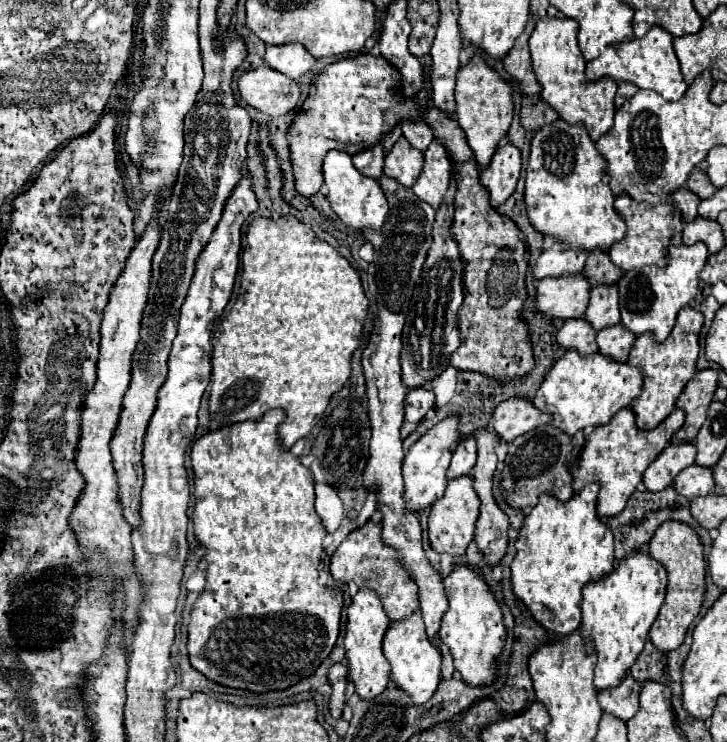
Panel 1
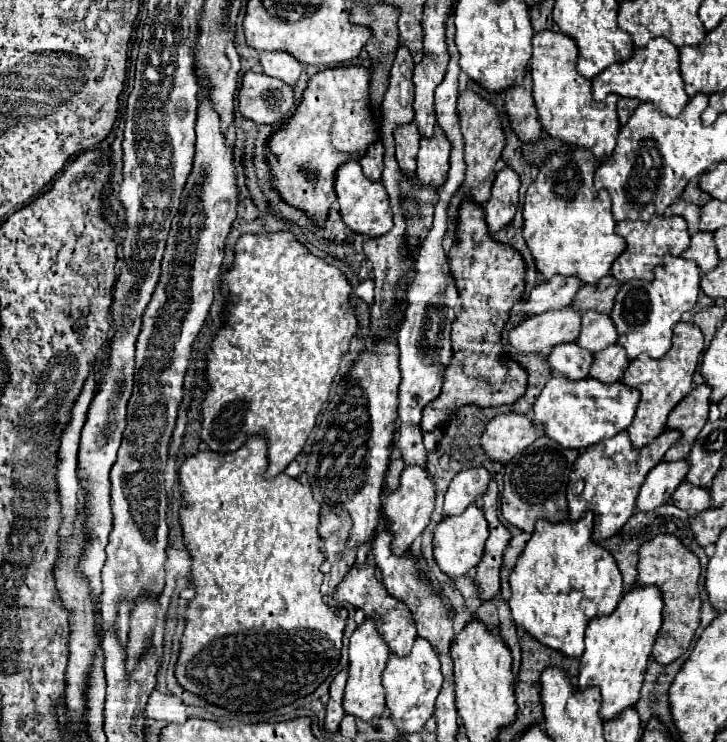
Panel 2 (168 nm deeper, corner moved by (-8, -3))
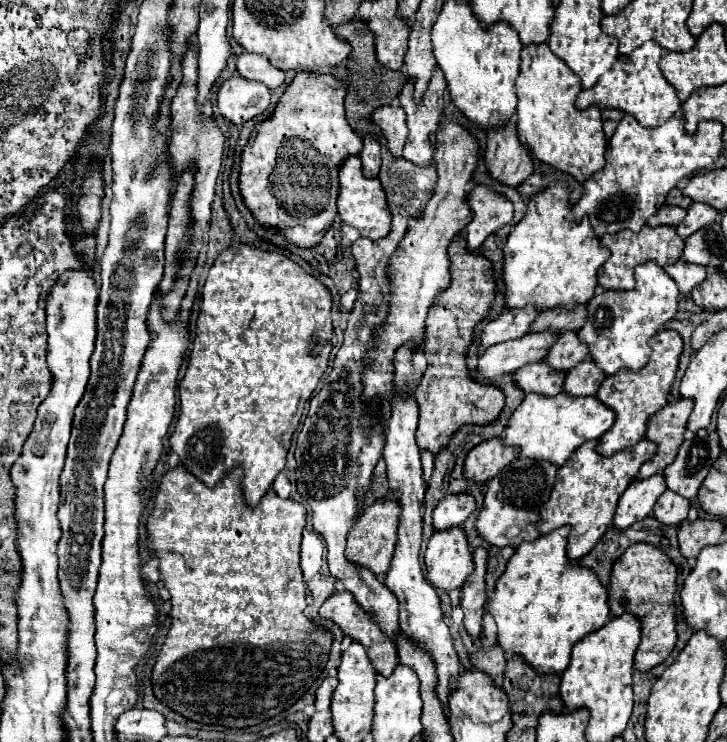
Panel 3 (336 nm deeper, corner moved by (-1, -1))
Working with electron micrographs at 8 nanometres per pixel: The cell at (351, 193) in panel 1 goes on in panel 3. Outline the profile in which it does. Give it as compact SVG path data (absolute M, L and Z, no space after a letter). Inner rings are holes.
M352 156L340 166L340 194L338 194L338 214L344 224L356 228L364 238L380 240L390 232L390 208L386 202L384 188L378 178L366 178L362 174L362 162L358 156Z

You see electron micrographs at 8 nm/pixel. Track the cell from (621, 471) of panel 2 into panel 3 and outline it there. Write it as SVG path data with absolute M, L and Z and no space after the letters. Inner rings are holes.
M640 440L632 450L632 458L630 456L604 458L596 452L596 444L598 442L584 442L584 446L580 446L572 454L572 458L562 468L558 468L552 494L548 502L540 508L540 522L536 526L540 534L548 534L566 524L572 526L568 536L568 552L566 552L570 560L580 560L584 554L588 554L588 550L596 546L596 542L602 538L606 528L612 524L616 504L622 492L634 480L640 466L656 452L656 446L652 446L652 442Z

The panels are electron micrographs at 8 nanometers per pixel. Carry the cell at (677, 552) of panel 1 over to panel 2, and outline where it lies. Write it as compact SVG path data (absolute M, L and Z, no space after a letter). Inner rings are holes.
M663 534L655 536L643 548L639 548L639 564L637 564L639 584L657 584L663 592L663 626L657 634L655 646L653 646L653 658L659 664L669 664L677 660L681 654L687 652L691 638L701 622L701 594L699 594L699 574L701 564L699 558L683 546L683 542L677 536Z

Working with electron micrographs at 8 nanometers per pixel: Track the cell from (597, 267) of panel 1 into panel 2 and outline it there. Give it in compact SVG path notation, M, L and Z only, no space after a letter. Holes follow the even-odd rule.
M607 274L597 284L583 284L573 300L573 306L581 312L591 308L599 312L611 312L619 288L621 284L611 274Z

